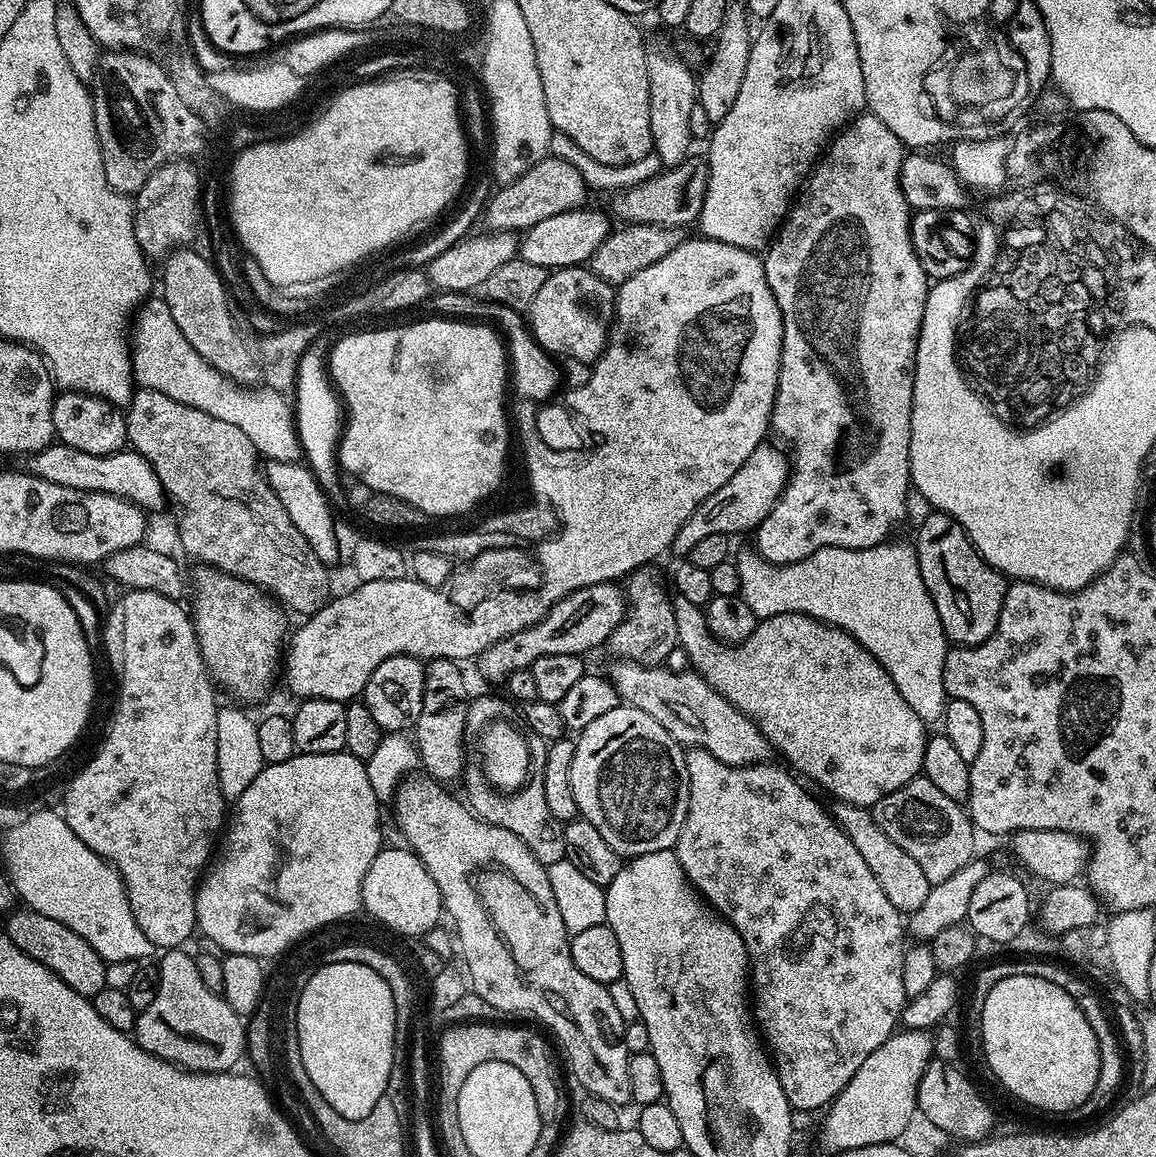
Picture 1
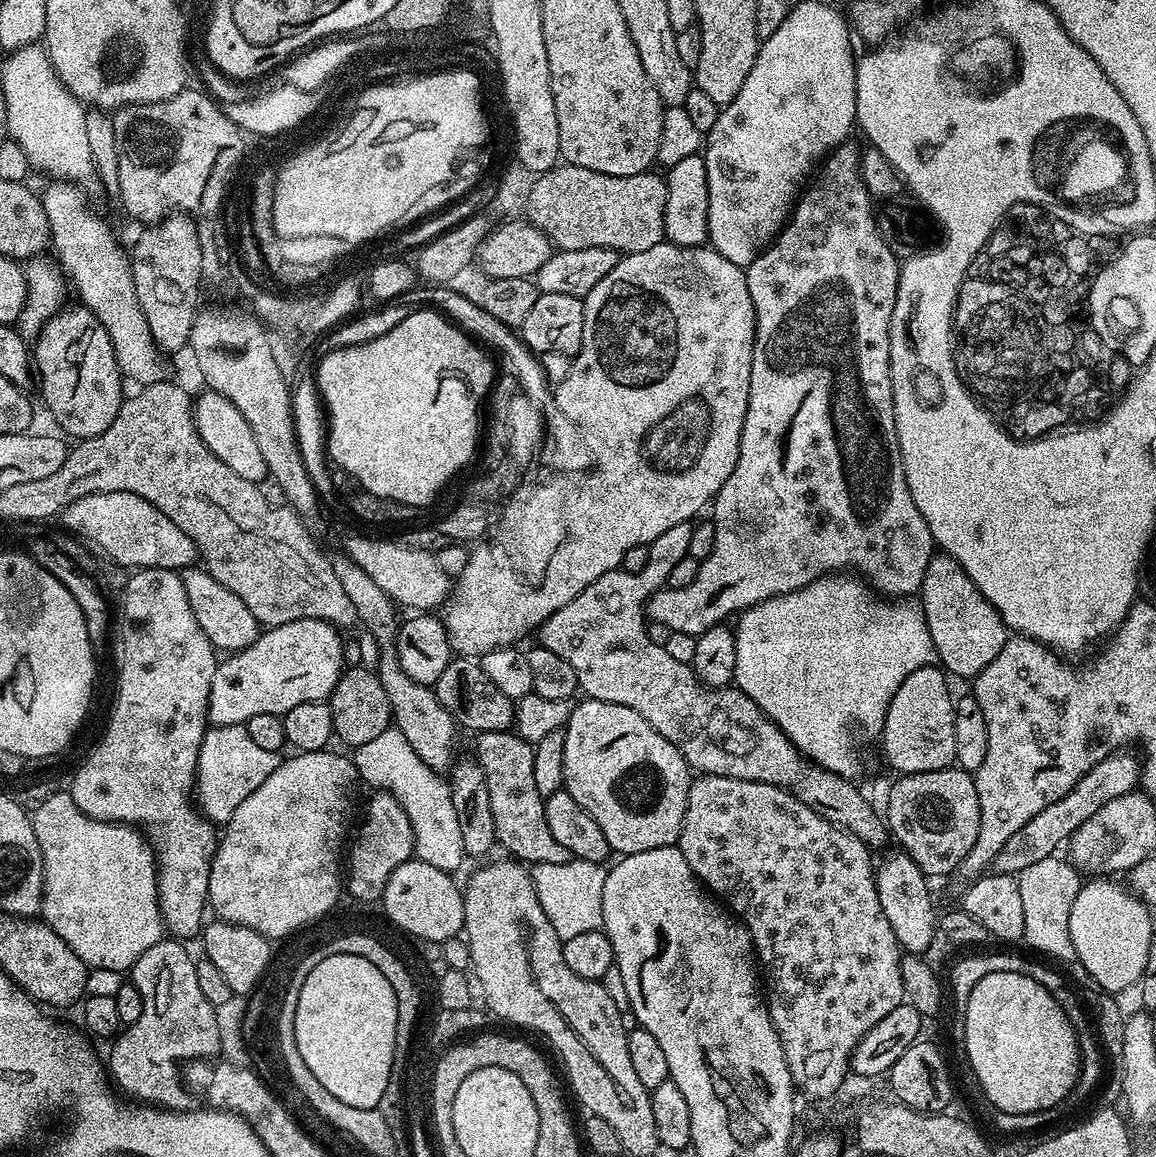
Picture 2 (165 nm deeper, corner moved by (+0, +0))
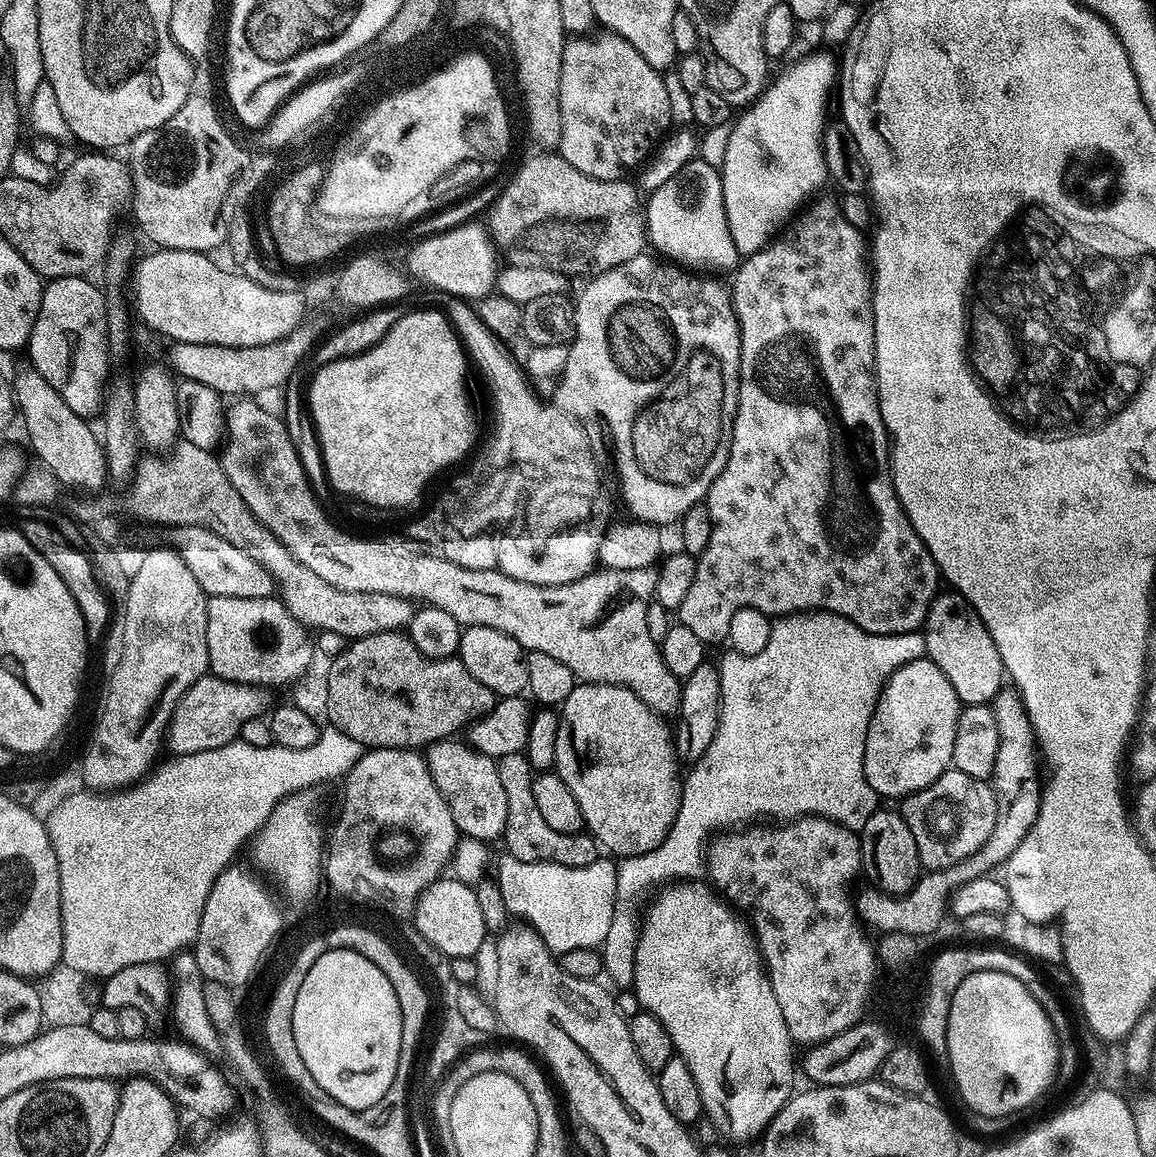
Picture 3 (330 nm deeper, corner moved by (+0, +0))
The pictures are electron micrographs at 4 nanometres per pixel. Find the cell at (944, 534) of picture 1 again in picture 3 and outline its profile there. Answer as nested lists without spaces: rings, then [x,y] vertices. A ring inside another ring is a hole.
[[[955,590],[947,591],[941,591],[934,597],[928,617],[924,620],[922,631],[927,659],[932,660],[942,674],[946,674],[961,705],[991,705],[1006,680],[1002,654],[998,654],[998,646],[994,646],[990,630],[986,630],[972,603]]]

